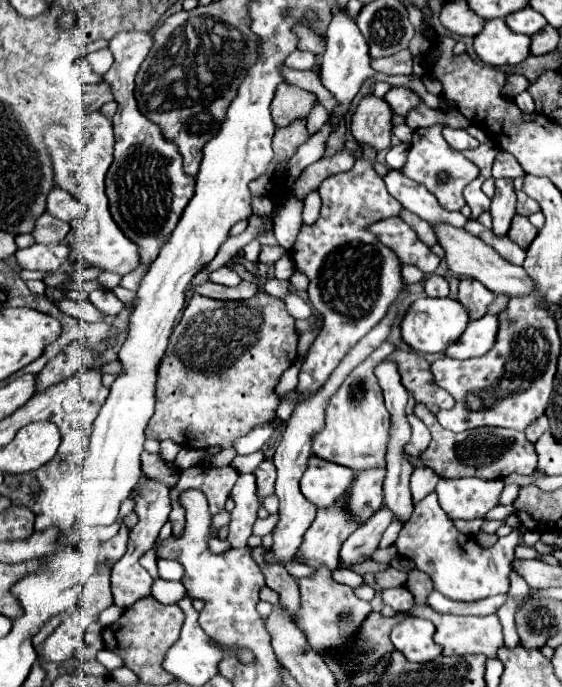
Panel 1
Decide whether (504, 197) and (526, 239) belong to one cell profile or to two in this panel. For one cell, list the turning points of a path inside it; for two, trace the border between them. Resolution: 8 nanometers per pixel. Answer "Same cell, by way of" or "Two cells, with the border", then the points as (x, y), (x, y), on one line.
Two cells, with the border (507, 235), (510, 225), (512, 224), (512, 219), (514, 218), (514, 215), (517, 214)

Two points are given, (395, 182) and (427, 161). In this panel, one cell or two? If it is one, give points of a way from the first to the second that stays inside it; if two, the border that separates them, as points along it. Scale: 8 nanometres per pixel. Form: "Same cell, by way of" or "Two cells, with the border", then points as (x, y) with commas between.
Two cells, with the border (401, 169), (404, 175), (414, 179), (414, 181), (428, 189), (444, 209), (461, 212)

